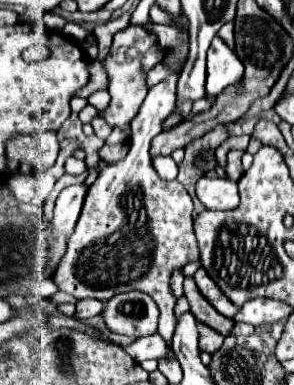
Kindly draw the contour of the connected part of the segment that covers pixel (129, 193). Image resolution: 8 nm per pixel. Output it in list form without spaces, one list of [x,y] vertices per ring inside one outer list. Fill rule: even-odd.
[[[173,71],[153,89],[149,89],[139,113],[131,125],[131,147],[125,159],[107,165],[89,187],[81,217],[69,237],[67,253],[53,275],[55,285],[77,299],[99,299],[107,303],[123,291],[143,291],[155,299],[161,311],[157,333],[171,349],[175,327],[175,299],[169,291],[173,269],[199,259],[199,247],[193,233],[193,201],[179,181],[163,181],[153,169],[149,147],[151,139],[163,131],[163,121],[175,107],[177,73]],[[147,229],[151,249],[147,249]]]

